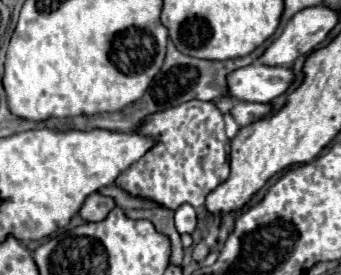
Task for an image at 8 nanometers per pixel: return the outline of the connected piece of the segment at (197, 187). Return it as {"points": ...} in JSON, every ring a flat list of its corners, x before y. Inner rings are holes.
{"points":[[190,100,188,104,166,108,164,112,156,112,156,116,146,116,136,132,152,138,156,144,116,178,116,186,130,196,152,200,170,210,182,204,200,208,206,196,230,174,230,140,224,132,224,114,214,102]]}

